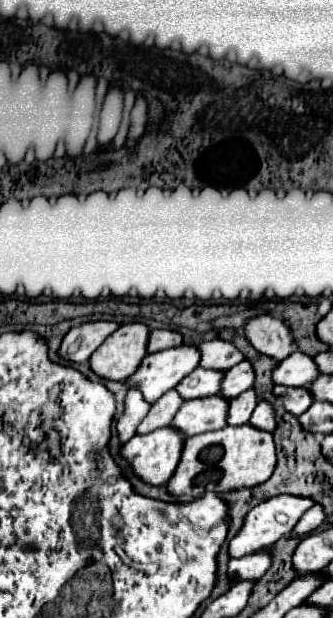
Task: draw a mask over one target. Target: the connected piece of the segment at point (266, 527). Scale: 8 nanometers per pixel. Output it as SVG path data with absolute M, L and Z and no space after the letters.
M275 495L267 501L263 501L261 505L253 507L249 511L249 515L245 517L245 525L241 529L241 533L237 533L231 543L229 543L229 555L231 557L243 557L249 553L255 553L263 547L271 547L273 543L277 543L281 537L289 535L293 531L293 527L299 523L301 515L311 509L315 505L315 501L311 497L297 497L297 495Z

